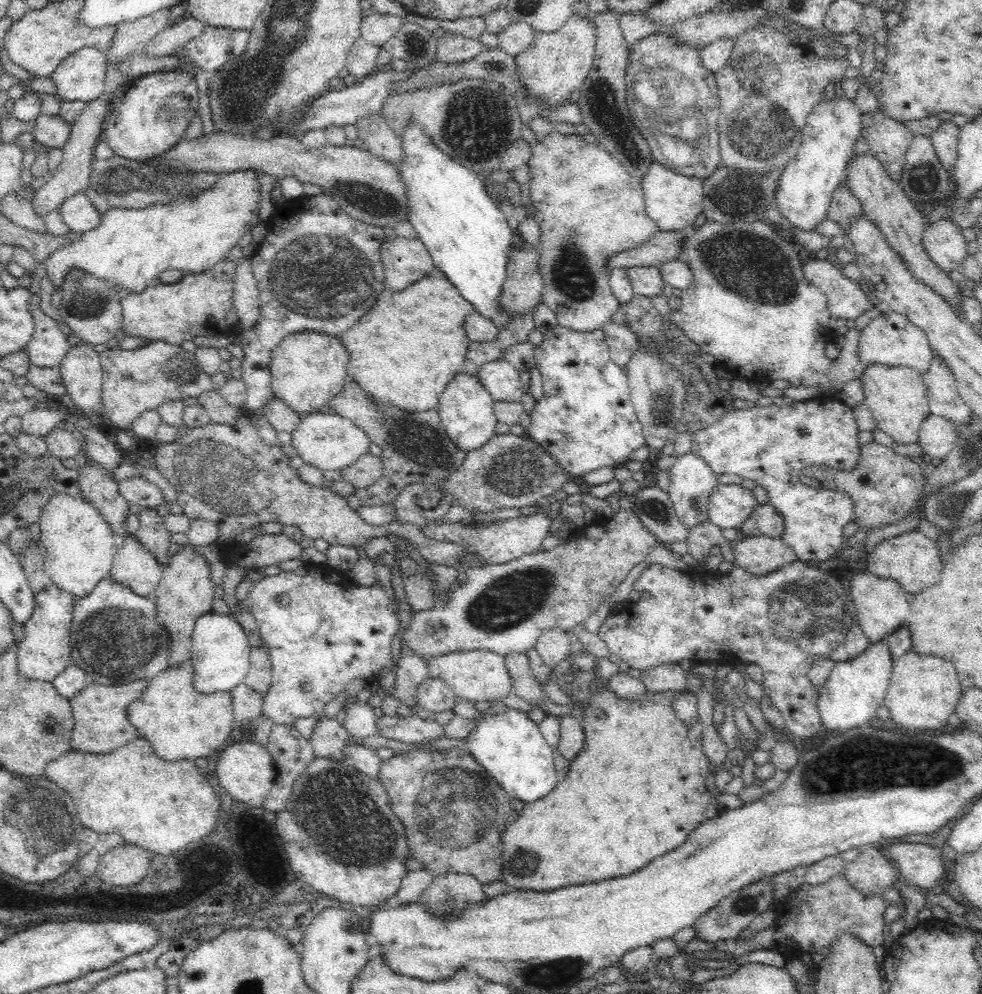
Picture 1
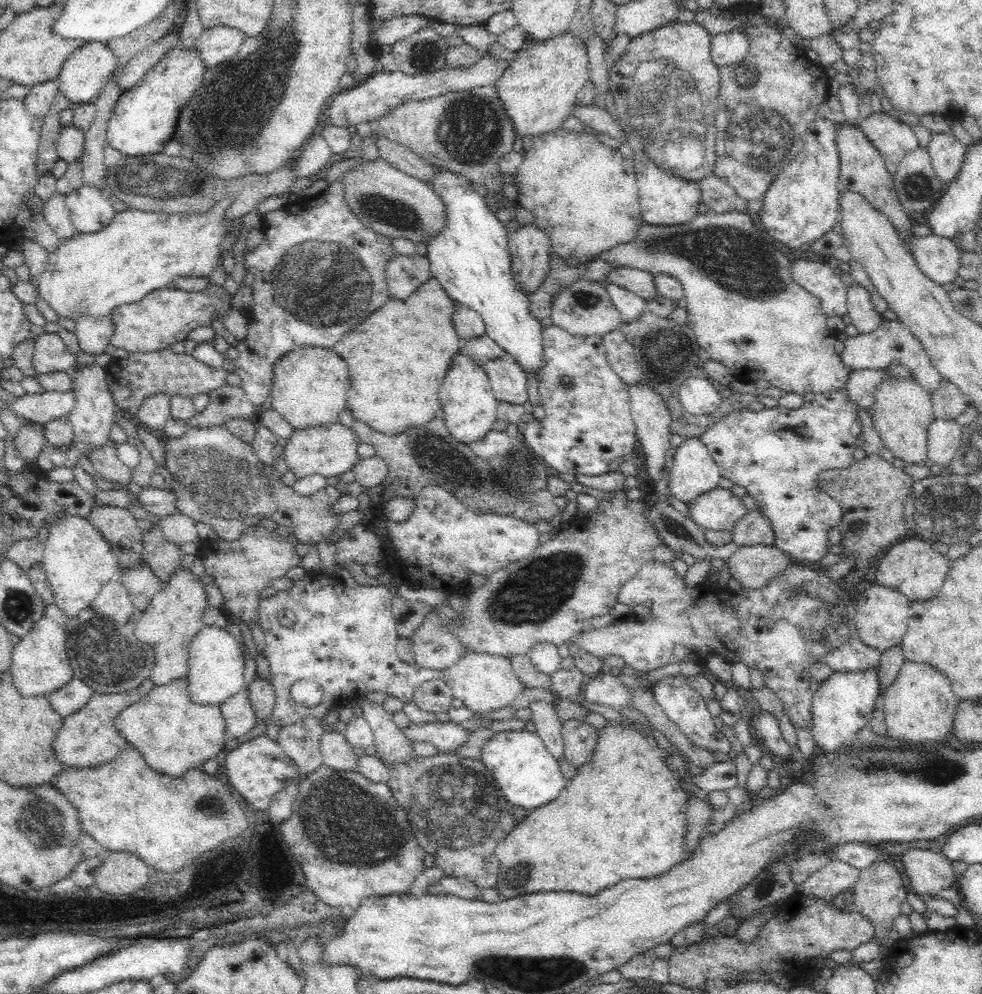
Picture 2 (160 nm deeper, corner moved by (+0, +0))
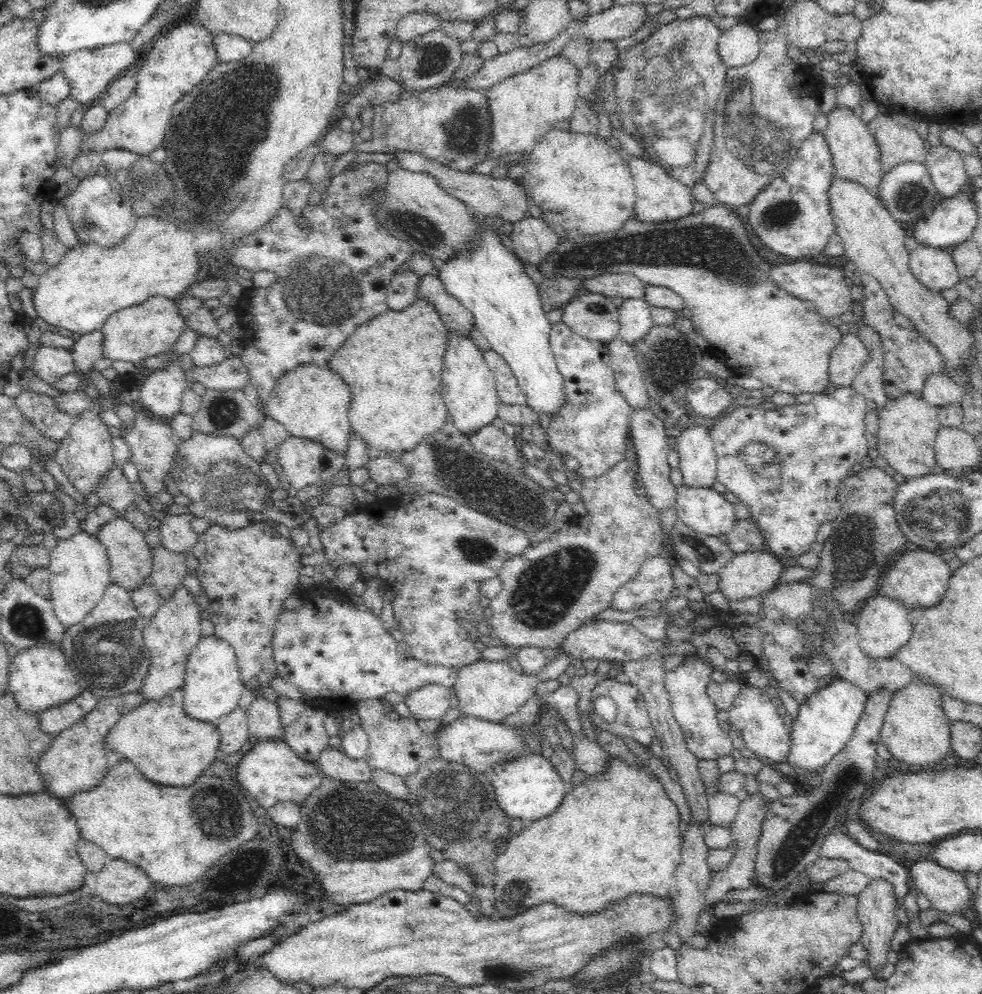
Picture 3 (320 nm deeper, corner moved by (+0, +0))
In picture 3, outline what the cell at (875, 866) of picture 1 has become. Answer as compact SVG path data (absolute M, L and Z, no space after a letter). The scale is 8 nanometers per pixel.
M878 878L878 880L870 879L868 886L856 898L856 912L863 928L859 941L862 942L868 952L865 962L869 964L870 970L876 972L886 964L886 955L892 949L891 940L899 925L896 906L897 896L891 882Z

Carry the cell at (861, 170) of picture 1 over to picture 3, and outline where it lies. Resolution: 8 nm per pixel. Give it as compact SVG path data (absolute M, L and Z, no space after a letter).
M840 106L828 115L828 128L823 131L833 156L835 174L844 180L852 180L864 186L873 196L880 198L878 188L882 182L881 152L875 138L867 130L867 124L853 110Z

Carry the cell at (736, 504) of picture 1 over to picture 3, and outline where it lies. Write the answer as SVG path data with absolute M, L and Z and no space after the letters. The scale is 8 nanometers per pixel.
M686 485L677 488L677 516L696 532L716 537L727 535L737 522L734 507L723 494L711 488Z

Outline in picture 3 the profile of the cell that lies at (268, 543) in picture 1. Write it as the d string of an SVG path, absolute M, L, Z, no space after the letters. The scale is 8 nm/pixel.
M265 522L253 523L251 526L229 530L218 524L210 524L204 534L198 534L198 542L191 549L189 557L194 562L193 569L200 580L204 593L210 602L207 610L209 620L214 624L214 636L232 645L238 660L239 675L245 686L251 688L255 698L261 696L260 686L268 686L271 680L278 677L272 655L272 636L276 622L284 610L284 602L298 593L298 576L301 563L301 551L292 547L289 538L282 538Z

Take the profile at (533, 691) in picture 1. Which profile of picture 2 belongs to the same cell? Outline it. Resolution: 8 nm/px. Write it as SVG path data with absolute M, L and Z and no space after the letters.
M532 701L529 704L532 720L536 726L538 736L544 741L548 752L554 758L564 756L564 739L562 739L562 725L558 721L555 705L550 701Z

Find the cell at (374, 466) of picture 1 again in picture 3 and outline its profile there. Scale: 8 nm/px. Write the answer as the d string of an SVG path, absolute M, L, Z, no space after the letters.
M385 453L372 455L366 468L368 468L370 480L376 482L378 486L396 484L410 474L408 466L398 461L396 457Z

